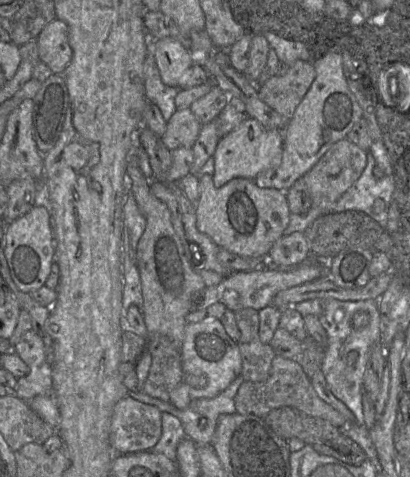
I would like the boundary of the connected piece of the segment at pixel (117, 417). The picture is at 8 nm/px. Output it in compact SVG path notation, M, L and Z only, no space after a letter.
M125 396L114 406L110 444L115 453L132 454L151 450L162 432L162 412L153 405Z

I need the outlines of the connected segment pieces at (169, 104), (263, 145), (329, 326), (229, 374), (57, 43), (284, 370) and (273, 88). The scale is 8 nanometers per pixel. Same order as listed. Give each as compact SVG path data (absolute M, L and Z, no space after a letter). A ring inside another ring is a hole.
M149 39L144 61L144 94L148 102L155 104L159 108L166 122L177 110L175 97L179 90L178 87L163 84L154 61L153 45Z
M249 117L217 144L213 155L213 183L216 188L222 187L235 178L255 180L257 175L265 170L277 168L283 154L283 135L275 129L262 126L257 120Z
M324 300L324 310L318 317L327 334L322 372L333 395L353 413L355 423L364 425L363 378L372 346L380 342L380 313L378 300L342 301ZM357 311L369 314L368 325L360 331L351 327L351 318Z
M206 319L199 323L187 323L184 328L184 336L181 345L181 365L184 375L193 374L205 377L207 380L203 388L193 388L185 382L181 382L170 393L169 402L176 408L186 409L192 401L201 398L214 398L225 390L231 382L241 374L242 361L237 344L227 335L220 319Z
M55 19L44 27L35 40L39 59L55 75L63 75L73 52L68 41L67 25Z
M277 355L272 360L268 379L260 382L244 380L235 395L234 403L236 413L240 415L254 415L264 419L274 409L290 407L305 415L326 420L339 429L346 424L346 419L317 395L299 362Z
M295 61L283 76L272 76L258 87L262 102L289 122L316 76L312 61Z

